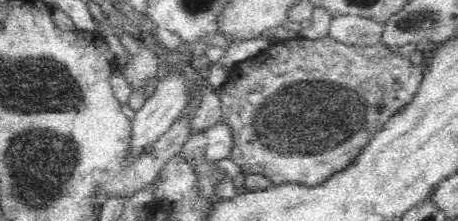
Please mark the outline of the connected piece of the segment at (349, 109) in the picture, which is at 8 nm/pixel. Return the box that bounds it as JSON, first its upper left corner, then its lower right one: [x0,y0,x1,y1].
[221,35,424,185]

